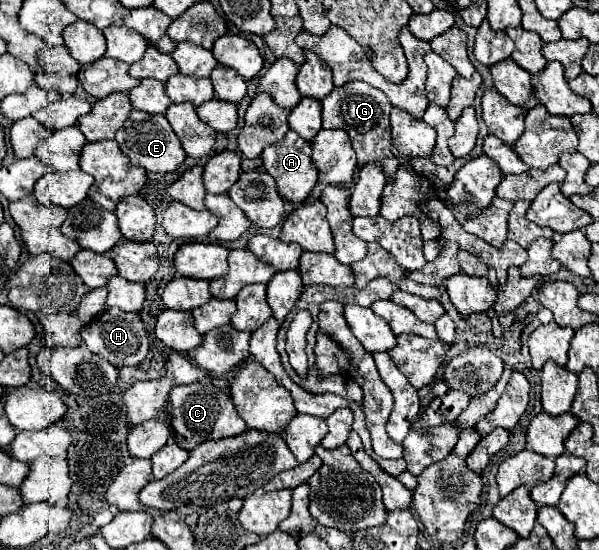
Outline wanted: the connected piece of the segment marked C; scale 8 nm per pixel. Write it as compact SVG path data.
M192 382L192 384L176 386L170 392L168 406L170 406L168 414L170 414L170 426L174 430L174 438L184 450L192 450L206 440L228 438L242 434L246 430L246 422L238 416L230 396L208 382Z

